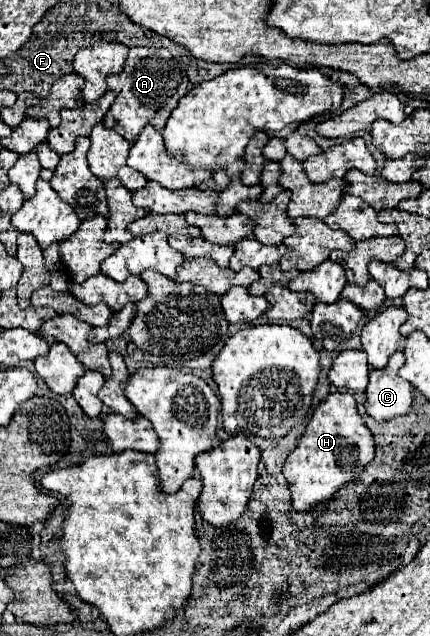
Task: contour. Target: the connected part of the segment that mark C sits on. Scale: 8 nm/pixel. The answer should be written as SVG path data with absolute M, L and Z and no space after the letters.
M397 352L389 358L385 370L371 370L369 372L369 386L367 386L367 414L377 422L387 422L399 416L405 416L411 410L413 402L413 386L411 382L403 380L397 370L403 366L405 356Z

